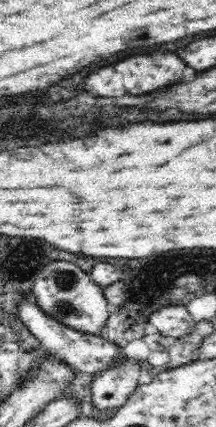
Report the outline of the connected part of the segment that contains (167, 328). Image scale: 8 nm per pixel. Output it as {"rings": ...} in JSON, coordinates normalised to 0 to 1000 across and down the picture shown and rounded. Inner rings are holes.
{"rings":[[[852,714],[750,719],[690,740],[690,754],[718,763],[745,785],[815,796],[824,789],[903,770],[907,752],[884,742]]]}

